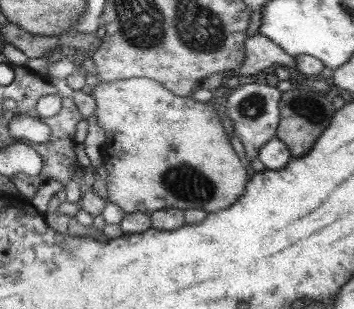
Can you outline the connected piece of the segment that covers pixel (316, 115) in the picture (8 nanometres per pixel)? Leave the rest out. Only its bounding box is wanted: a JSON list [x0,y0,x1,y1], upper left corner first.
[274,88,336,158]

